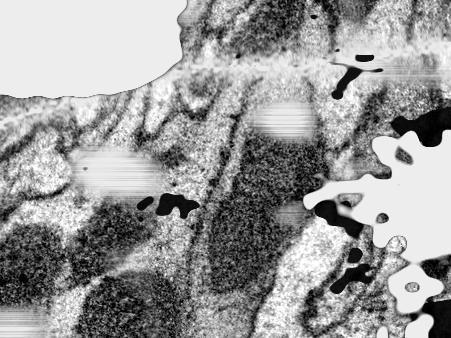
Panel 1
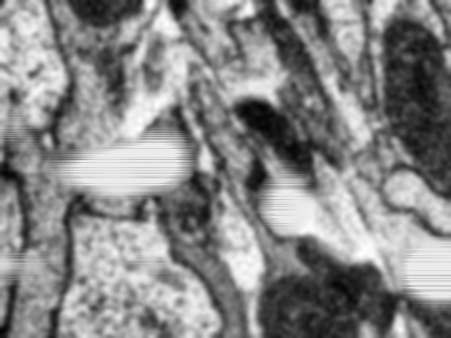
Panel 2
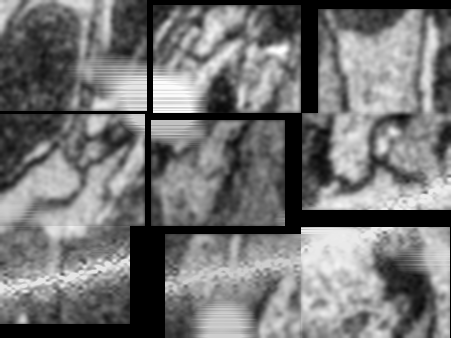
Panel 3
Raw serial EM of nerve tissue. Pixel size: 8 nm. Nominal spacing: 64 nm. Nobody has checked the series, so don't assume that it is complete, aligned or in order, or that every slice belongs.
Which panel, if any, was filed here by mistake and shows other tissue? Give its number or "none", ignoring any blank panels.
none

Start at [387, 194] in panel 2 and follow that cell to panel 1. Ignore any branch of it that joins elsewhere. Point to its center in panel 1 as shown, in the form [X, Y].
[40, 168]

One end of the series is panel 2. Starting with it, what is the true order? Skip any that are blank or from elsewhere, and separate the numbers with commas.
2, 3, 1

